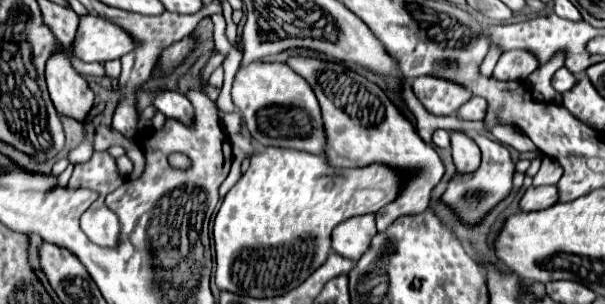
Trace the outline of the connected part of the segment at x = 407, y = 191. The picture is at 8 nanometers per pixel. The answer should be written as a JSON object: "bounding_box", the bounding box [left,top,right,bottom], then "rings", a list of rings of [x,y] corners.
{"bounding_box":[290,57,444,233],"rings":[[[290,57],[290,69],[294,69],[300,77],[304,77],[314,89],[324,117],[326,127],[326,159],[336,167],[364,167],[370,163],[386,163],[398,167],[400,171],[414,173],[412,179],[404,185],[400,199],[382,207],[376,213],[376,227],[384,233],[396,219],[404,215],[420,215],[428,209],[432,189],[440,183],[444,175],[444,165],[438,153],[426,145],[416,127],[408,117],[388,99],[388,95],[364,75],[350,71],[344,63],[324,61],[320,57]]]}

